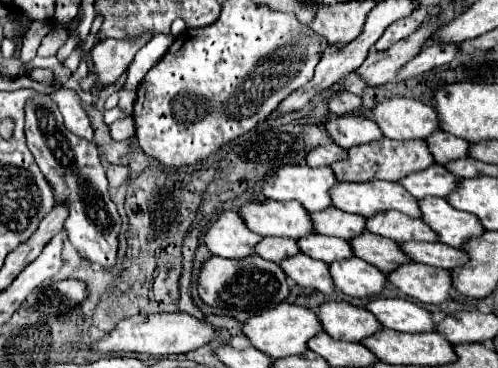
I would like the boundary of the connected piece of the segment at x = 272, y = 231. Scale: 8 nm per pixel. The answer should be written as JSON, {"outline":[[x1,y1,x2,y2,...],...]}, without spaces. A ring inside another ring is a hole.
{"outline":[[265,201,265,203,249,203,241,207,241,217,247,227,263,237,291,237,301,239,303,235,313,235,315,227,311,227,309,211,295,201]]}

